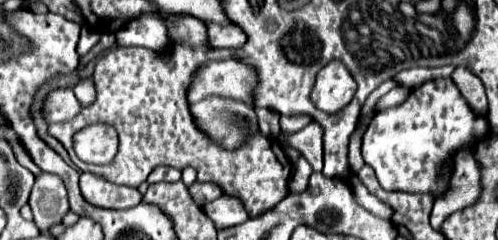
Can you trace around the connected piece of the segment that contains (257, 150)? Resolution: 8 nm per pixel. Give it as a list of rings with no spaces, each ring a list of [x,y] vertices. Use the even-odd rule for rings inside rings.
[[[183,16],[177,22],[165,22],[173,44],[171,60],[163,60],[157,52],[147,48],[111,50],[97,60],[93,72],[97,88],[95,102],[83,108],[77,118],[63,124],[51,124],[47,132],[65,146],[73,164],[81,172],[91,172],[107,182],[137,188],[157,166],[171,166],[177,170],[193,166],[199,182],[213,182],[223,188],[223,194],[239,198],[245,206],[249,206],[245,210],[251,218],[275,208],[289,194],[287,180],[291,174],[291,162],[285,150],[281,144],[277,144],[277,140],[253,138],[243,148],[229,152],[213,144],[195,128],[185,92],[193,72],[209,60],[209,46],[205,46],[205,24],[193,16]],[[93,122],[111,124],[119,136],[117,156],[105,166],[85,164],[73,152],[73,134]]]

